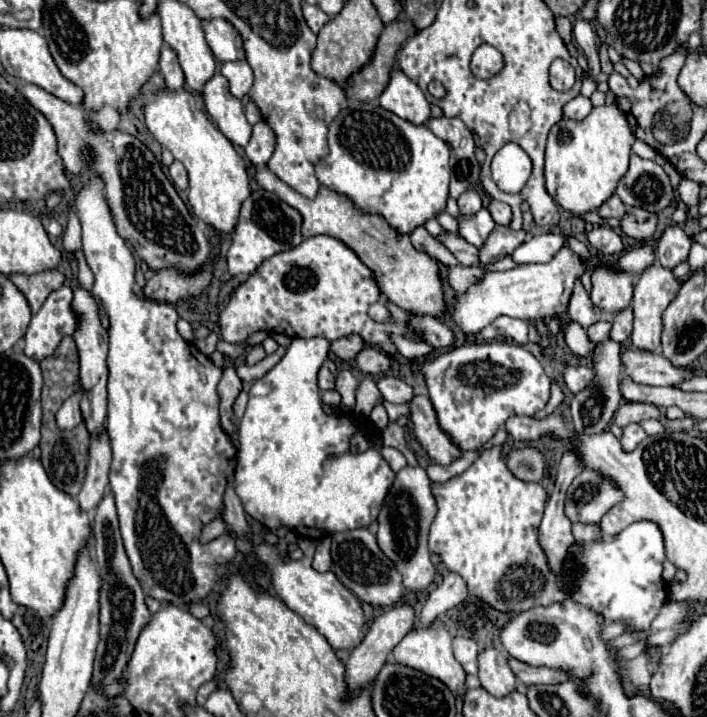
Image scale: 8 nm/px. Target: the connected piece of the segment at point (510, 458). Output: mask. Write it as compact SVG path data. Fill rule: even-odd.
M533 446L509 450L505 464L511 474L523 482L541 482L545 476L545 456L539 448Z

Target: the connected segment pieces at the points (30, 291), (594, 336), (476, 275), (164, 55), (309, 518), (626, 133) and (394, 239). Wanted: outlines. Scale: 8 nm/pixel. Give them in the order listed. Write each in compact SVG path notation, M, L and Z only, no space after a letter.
M47 270L47 272L31 274L31 276L17 274L17 276L11 276L11 282L27 298L31 312L37 314L41 310L41 304L47 300L49 292L53 292L53 288L61 288L61 284L65 282L65 276L57 270Z
M601 320L601 322L593 324L593 326L589 326L589 328L587 328L587 334L589 334L589 338L591 338L593 342L603 342L603 340L609 338L609 328L611 328L611 322Z
M449 266L449 284L455 288L455 292L465 292L469 284L477 284L481 276L485 276L487 270L483 266Z
M163 46L163 48L161 48L159 72L163 74L167 88L173 88L173 92L175 92L177 88L183 88L183 84L185 84L183 72L181 72L181 66L179 66L179 62L177 62L175 52L173 52L169 46Z
M293 338L287 354L279 360L279 364L251 386L249 404L237 432L239 454L235 470L235 492L241 498L245 512L271 530L287 526L305 538L319 538L323 534L369 526L377 520L381 504L389 492L389 484L395 480L395 472L383 460L377 448L371 448L363 454L349 452L349 438L359 430L357 420L353 424L353 420L343 414L329 416L323 412L317 372L327 360L329 348L331 344L325 338Z
M617 106L593 108L581 122L563 118L551 128L547 140L545 188L549 196L553 196L563 210L577 216L597 210L615 194L621 176L625 176L633 142L635 134Z
M269 168L257 172L257 184L277 194L281 200L285 200L289 206L297 208L303 214L303 238L327 234L345 242L351 250L355 250L361 262L373 270L375 280L387 300L395 302L399 308L415 316L439 318L445 312L443 282L441 282L441 272L437 262L425 252L417 252L409 236L395 236L395 230L391 230L381 216L359 214L345 196L325 186L321 186L319 194L313 200L309 200L301 196L297 190L293 190L291 186L287 186L283 180L279 180L273 172L269 172Z

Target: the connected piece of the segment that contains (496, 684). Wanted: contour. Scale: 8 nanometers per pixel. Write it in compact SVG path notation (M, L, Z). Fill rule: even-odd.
M487 648L479 654L479 680L481 686L493 696L507 696L515 690L515 674L507 664L503 650Z

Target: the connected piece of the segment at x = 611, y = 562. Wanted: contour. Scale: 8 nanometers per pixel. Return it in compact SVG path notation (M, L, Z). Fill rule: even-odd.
M635 522L611 540L575 542L569 548L569 560L581 570L571 598L599 612L605 620L621 620L645 630L667 602L667 586L661 578L665 548L661 530L655 522Z

